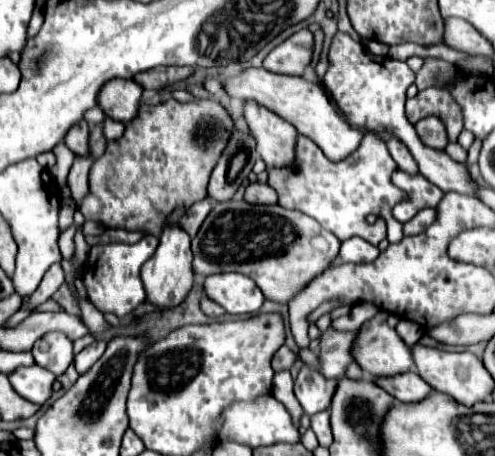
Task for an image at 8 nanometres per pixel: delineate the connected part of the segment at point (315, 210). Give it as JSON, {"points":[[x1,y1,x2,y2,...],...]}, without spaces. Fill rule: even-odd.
{"points":[[364,132,364,138,358,146,358,150,354,154,350,154,350,158,344,158,340,162,332,162,328,160,322,150,306,136,298,136,296,142,296,164,298,170,286,170,286,168,270,168,270,178,268,184,278,192,278,204,290,210,300,210,304,214,308,214,310,218,314,218,322,228,330,230,332,234,336,234,340,240,346,240,350,236,356,236,356,204,368,204,368,198,378,198,378,202,384,206,384,202,388,198,406,197,406,193,398,190,392,182,390,176,396,170,396,162,390,156,390,152,386,150,386,140,380,138,376,132]]}

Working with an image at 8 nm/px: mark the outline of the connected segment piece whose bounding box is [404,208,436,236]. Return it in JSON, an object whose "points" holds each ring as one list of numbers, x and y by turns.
{"points":[[424,208,424,210,420,210,410,222,404,224,404,234,406,236,420,234,422,230,426,230,426,226,430,226,430,222,434,222,434,214,436,214,436,208]]}

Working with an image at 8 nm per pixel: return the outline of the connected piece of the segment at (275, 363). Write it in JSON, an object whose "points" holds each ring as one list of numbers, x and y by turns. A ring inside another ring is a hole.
{"points":[[282,346,282,348,274,354,274,358,272,358,272,368,274,368,274,372,288,370,288,368,292,366,292,362,294,362,292,350,290,350,288,346]]}

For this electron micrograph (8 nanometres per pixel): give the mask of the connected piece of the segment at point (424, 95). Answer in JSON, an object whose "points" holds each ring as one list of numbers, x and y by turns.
{"points":[[428,88,418,92,414,98,406,102,406,116,412,124,434,112,444,120,450,142,456,142,458,134,464,128,464,118,462,118,462,108,458,106,458,102,452,98,448,90]]}

